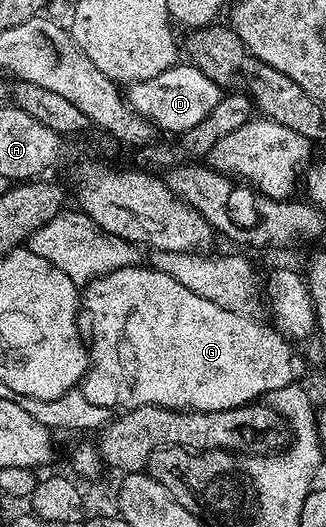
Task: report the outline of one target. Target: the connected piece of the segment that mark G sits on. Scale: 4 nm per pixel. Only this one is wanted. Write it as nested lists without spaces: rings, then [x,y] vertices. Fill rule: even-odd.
[[[144,263],[127,265],[118,271],[110,271],[101,277],[93,277],[87,285],[83,286],[82,321],[86,326],[87,336],[90,338],[90,364],[84,375],[82,390],[91,403],[96,403],[111,411],[127,411],[143,405],[157,405],[167,409],[193,409],[209,413],[210,411],[222,411],[223,409],[233,409],[239,405],[247,405],[263,398],[260,397],[263,393],[264,396],[270,395],[282,387],[295,385],[301,380],[299,377],[304,373],[304,361],[296,354],[296,349],[292,346],[295,344],[279,329],[271,324],[268,326],[263,325],[260,321],[255,321],[248,313],[235,313],[229,309],[218,307],[218,303],[214,303],[210,299],[202,299],[202,295],[190,291],[190,287],[182,287],[182,283],[178,283],[178,279],[174,279],[169,273],[164,273],[155,267],[147,269],[146,265]]]

